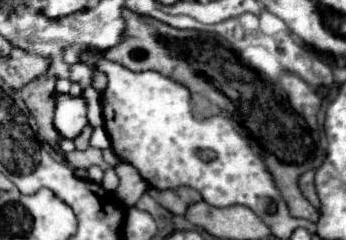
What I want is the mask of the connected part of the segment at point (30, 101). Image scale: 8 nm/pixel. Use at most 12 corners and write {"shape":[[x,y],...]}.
{"shape":[[45,73],[21,89],[39,139],[59,145],[53,127],[55,81]]}

